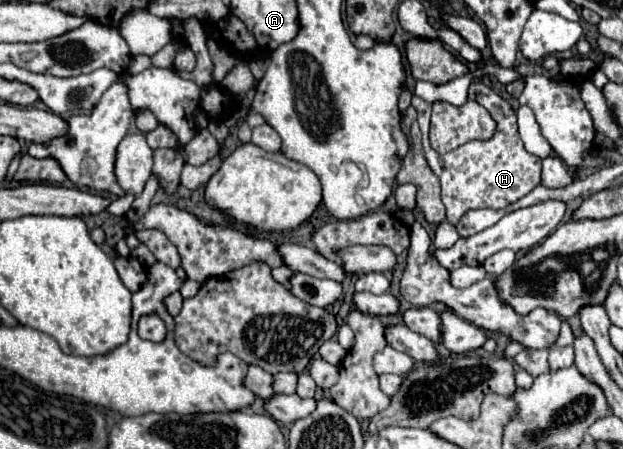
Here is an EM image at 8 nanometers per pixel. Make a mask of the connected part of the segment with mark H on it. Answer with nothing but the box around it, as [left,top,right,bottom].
[412,82,542,224]

